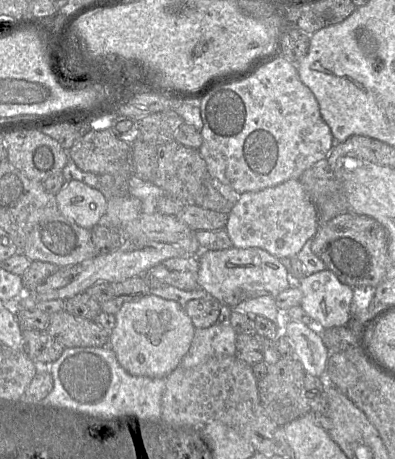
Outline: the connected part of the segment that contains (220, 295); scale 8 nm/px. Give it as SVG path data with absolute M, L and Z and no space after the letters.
M257 247L202 250L197 257L198 287L204 289L221 305L248 316L263 316L274 323L283 321L283 312L276 305L276 297L288 289L290 283L287 269L280 259Z

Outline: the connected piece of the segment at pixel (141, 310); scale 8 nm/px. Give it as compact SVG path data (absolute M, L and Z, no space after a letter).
M151 294L124 302L115 317L109 346L119 364L134 376L166 378L188 352L196 329L181 305Z

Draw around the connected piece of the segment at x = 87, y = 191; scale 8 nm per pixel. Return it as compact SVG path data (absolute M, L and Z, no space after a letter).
M78 180L66 182L55 196L59 213L86 229L99 224L107 210L106 196Z

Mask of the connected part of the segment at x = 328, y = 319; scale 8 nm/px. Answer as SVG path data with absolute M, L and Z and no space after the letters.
M331 270L304 276L298 286L303 294L300 306L318 330L348 324L353 288L341 283Z

